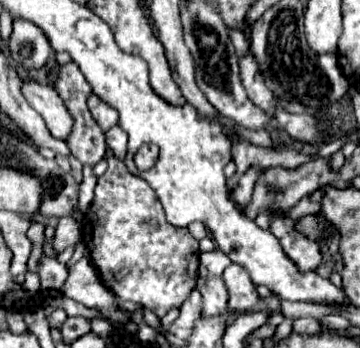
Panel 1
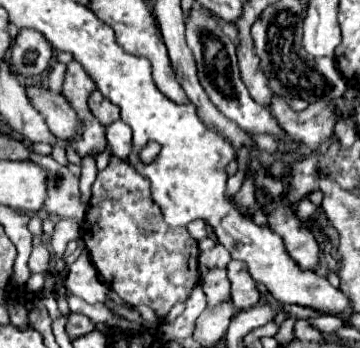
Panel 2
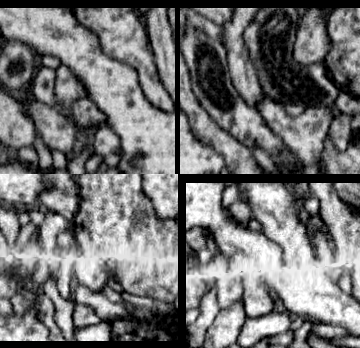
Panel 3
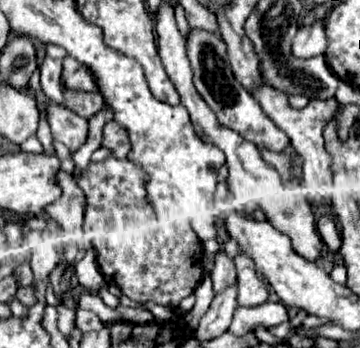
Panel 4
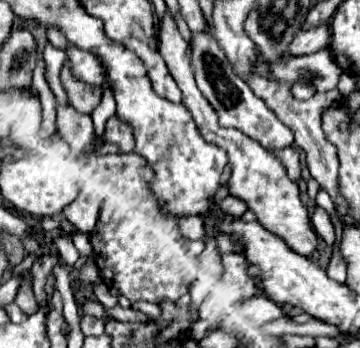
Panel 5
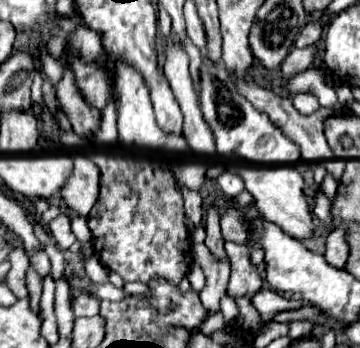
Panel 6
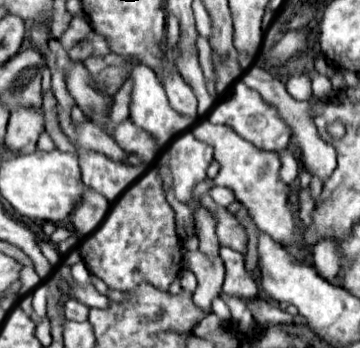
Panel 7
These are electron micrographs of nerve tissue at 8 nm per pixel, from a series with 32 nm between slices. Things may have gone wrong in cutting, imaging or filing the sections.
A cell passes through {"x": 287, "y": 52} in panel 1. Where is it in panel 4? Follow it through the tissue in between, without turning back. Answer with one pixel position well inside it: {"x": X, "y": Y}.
{"x": 272, "y": 28}

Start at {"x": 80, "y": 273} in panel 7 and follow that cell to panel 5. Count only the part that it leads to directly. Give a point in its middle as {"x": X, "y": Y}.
{"x": 101, "y": 290}

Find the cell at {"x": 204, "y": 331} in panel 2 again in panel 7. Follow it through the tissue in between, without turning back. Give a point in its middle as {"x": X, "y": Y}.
{"x": 209, "y": 271}

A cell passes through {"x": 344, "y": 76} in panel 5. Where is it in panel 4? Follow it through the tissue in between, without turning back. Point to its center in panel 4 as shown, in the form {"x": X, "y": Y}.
{"x": 347, "y": 95}

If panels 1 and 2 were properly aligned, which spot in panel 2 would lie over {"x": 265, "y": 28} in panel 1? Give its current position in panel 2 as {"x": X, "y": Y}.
{"x": 263, "y": 30}

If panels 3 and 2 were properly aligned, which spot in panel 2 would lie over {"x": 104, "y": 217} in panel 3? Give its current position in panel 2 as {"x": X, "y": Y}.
{"x": 113, "y": 225}

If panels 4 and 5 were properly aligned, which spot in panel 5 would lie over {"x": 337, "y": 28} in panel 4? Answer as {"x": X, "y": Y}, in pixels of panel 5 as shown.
{"x": 345, "y": 22}

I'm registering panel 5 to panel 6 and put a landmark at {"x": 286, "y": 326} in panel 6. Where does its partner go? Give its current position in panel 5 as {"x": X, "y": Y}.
{"x": 286, "y": 338}

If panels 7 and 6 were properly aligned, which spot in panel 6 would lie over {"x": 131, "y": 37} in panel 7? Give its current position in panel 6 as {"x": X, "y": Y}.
{"x": 122, "y": 30}

